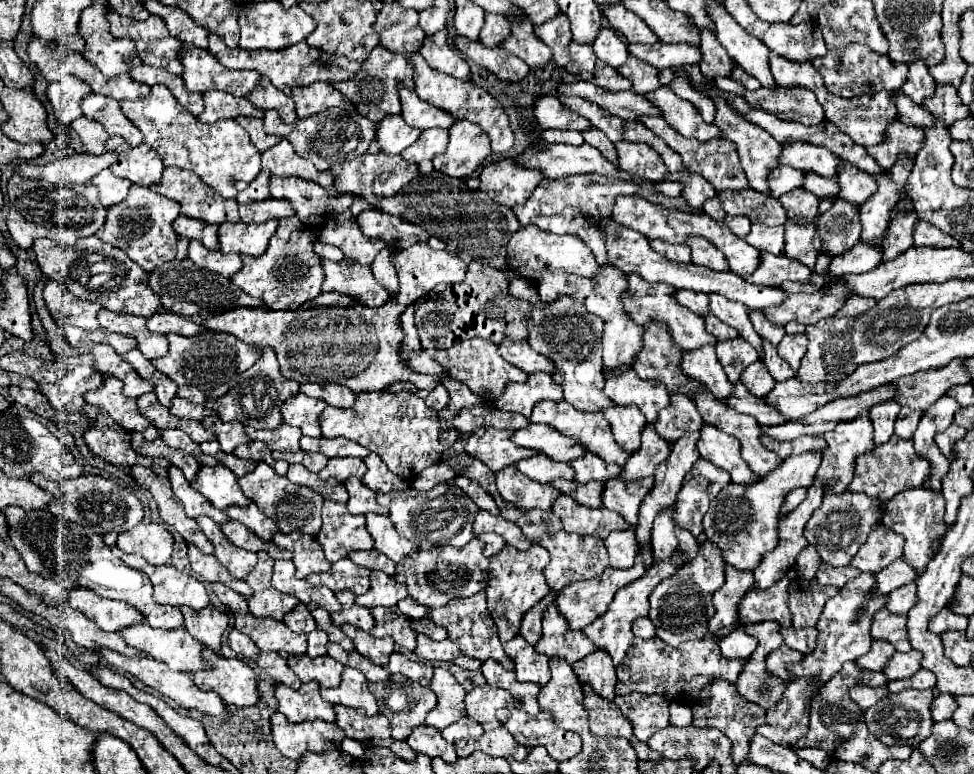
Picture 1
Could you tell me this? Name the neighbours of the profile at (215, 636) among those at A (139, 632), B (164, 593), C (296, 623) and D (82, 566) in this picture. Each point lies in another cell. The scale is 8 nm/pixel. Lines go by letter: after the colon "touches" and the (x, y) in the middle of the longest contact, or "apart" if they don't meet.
A: touches (193, 636)
B: touches (194, 608)
C: apart
D: touches (182, 616)

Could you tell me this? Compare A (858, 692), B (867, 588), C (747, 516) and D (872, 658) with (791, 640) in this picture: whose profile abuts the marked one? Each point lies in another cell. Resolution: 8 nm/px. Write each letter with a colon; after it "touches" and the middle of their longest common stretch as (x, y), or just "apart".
A: apart
B: touches (816, 643)
C: apart
D: apart

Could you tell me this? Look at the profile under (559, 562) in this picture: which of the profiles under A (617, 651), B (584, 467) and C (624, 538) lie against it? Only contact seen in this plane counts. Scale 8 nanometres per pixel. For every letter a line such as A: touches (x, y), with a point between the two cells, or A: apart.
A: apart
B: apart
C: touches (606, 551)

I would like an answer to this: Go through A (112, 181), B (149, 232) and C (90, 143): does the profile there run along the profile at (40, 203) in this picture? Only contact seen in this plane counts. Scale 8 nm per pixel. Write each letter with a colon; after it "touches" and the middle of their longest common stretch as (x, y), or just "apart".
A: touches (98, 196)
B: touches (103, 222)
C: apart

